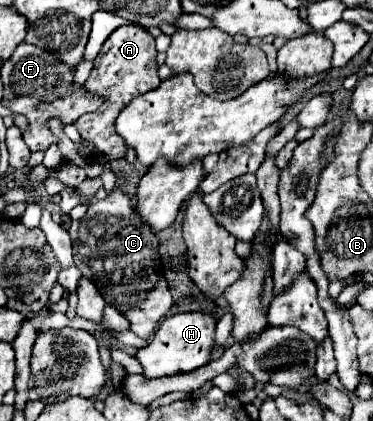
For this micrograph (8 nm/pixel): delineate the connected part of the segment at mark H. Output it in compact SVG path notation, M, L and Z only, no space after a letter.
M180 312L180 314L164 318L158 332L154 334L154 340L146 348L140 348L136 354L136 358L144 366L144 376L146 378L160 378L166 374L190 372L190 370L204 366L206 362L212 360L214 334L216 334L214 314Z

